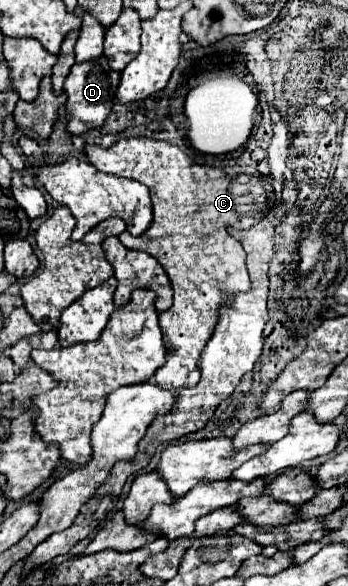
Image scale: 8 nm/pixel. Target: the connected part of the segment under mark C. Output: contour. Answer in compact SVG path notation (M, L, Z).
M128 138L112 144L110 148L100 148L96 144L84 148L88 160L106 174L132 178L150 188L152 204L154 204L154 222L152 226L138 238L128 232L122 232L118 238L130 250L140 250L154 256L166 270L172 288L174 288L174 304L170 310L160 314L160 328L164 332L164 344L168 350L166 364L156 370L154 382L164 390L176 388L192 388L198 382L198 358L212 338L214 328L220 318L220 308L234 300L236 294L250 290L250 278L246 270L246 252L242 244L232 238L226 230L232 228L252 228L262 218L256 216L256 186L262 188L262 180L226 180L226 174L220 174L220 168L198 166L174 144L150 138Z

